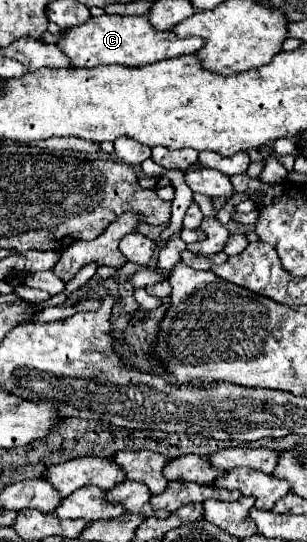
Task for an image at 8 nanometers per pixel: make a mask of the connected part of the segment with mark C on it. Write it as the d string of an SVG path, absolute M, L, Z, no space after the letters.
M100 16L90 18L86 24L70 28L64 38L60 38L58 48L70 56L72 64L78 68L94 68L102 64L124 64L124 66L146 66L168 58L178 58L184 54L194 54L202 48L198 36L178 38L174 32L158 32L148 24L148 16Z

